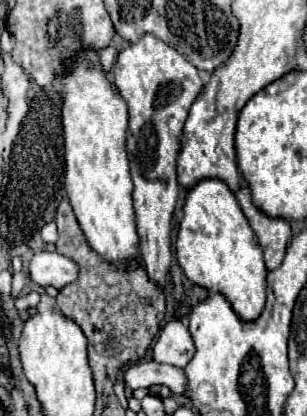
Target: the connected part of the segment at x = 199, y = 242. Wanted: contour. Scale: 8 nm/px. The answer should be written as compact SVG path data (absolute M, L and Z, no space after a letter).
M216 178L200 180L192 190L186 194L184 202L184 216L180 220L178 228L178 252L176 252L178 264L184 270L184 274L198 286L204 286L208 290L224 294L232 308L238 312L242 320L254 320L264 308L266 302L266 266L262 258L262 248L230 188Z

